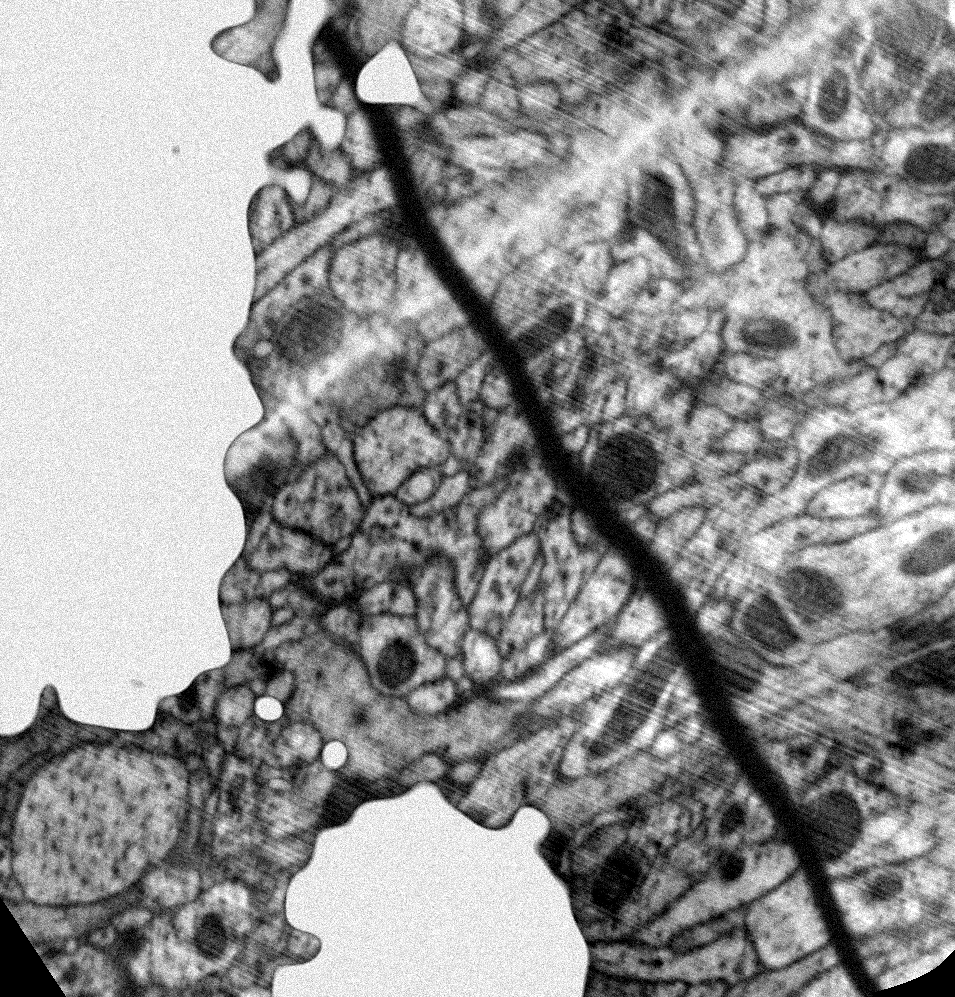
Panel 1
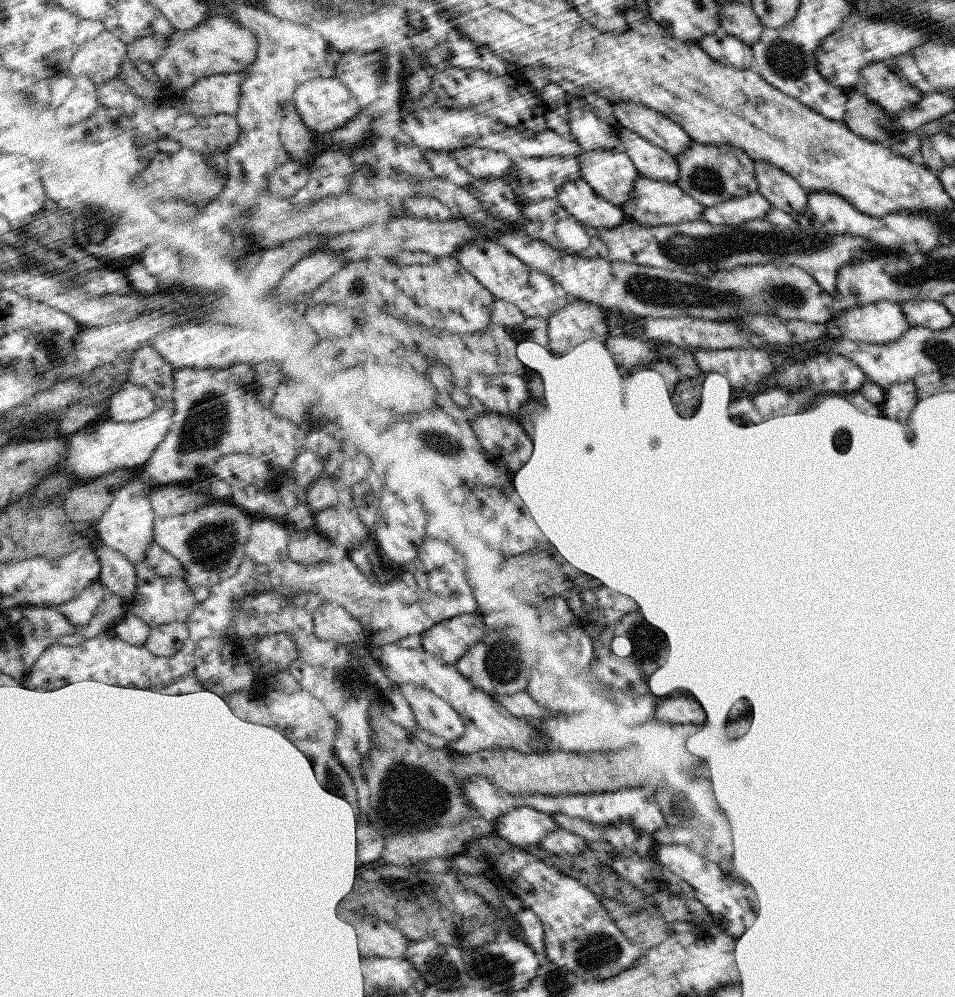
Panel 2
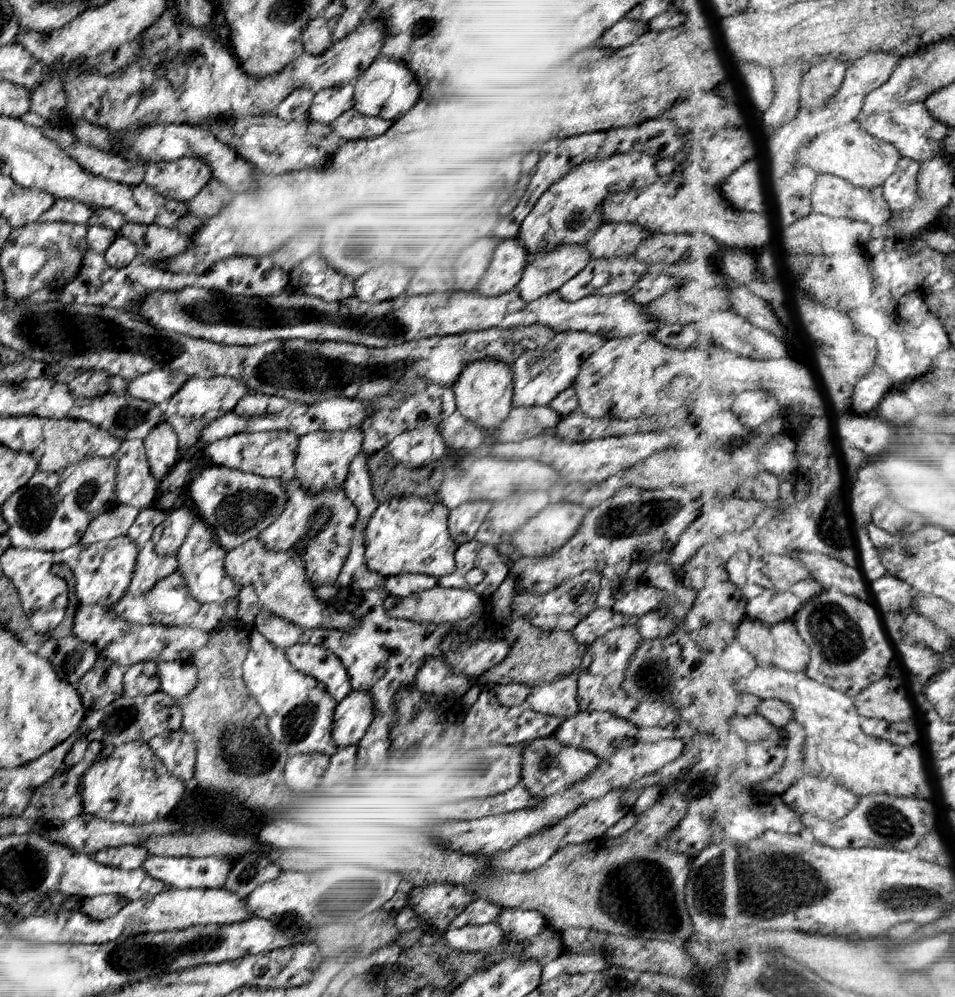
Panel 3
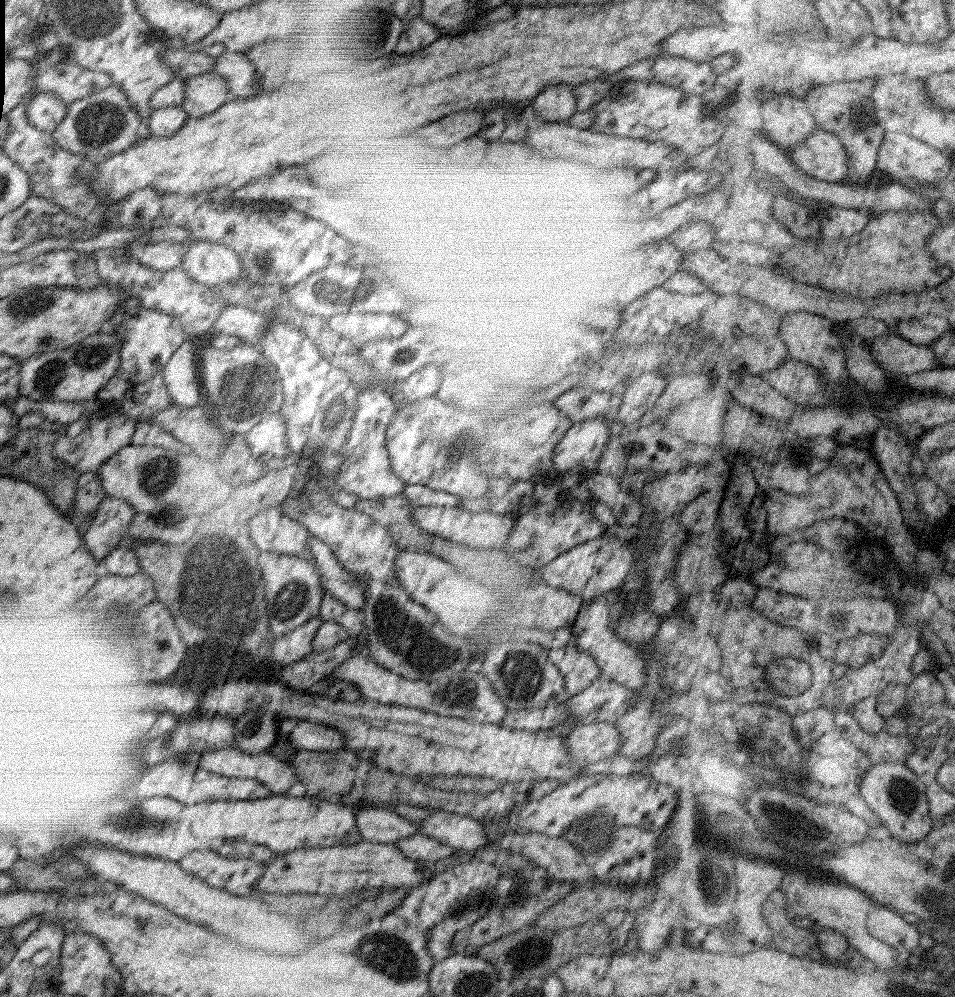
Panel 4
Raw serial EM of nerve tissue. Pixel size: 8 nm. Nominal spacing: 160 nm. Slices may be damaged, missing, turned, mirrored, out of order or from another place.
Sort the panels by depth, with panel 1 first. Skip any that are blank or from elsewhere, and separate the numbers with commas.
1, 3, 2, 4

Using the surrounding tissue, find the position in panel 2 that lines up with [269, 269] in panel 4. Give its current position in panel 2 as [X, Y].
[836, 310]

